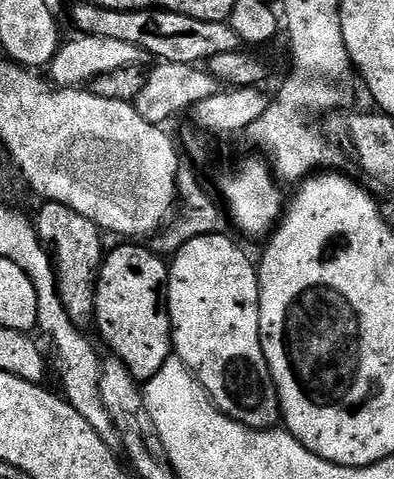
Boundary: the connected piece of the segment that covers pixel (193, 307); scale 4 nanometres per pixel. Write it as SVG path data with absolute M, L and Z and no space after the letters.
M213 233L212 235L200 235L196 239L188 239L184 247L180 247L172 255L169 262L170 278L166 284L166 306L170 312L170 339L173 352L184 362L187 369L193 373L194 378L205 387L206 394L213 399L214 404L222 412L227 413L233 421L239 421L250 429L273 429L279 424L282 416L282 404L278 398L278 388L270 374L268 363L264 359L264 351L260 343L260 291L258 290L258 271L255 262L250 262L250 257L230 238L226 233Z

